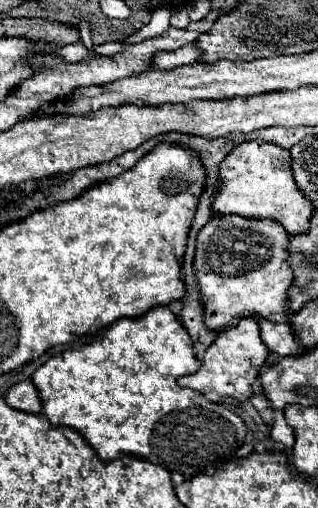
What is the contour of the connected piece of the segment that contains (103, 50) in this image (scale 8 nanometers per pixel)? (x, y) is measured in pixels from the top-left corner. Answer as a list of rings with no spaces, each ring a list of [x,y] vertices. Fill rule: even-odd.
[[[116,42],[116,43],[105,43],[101,45],[94,45],[93,49],[96,54],[102,56],[113,56],[119,52],[123,51],[123,48],[127,46],[126,44]]]

